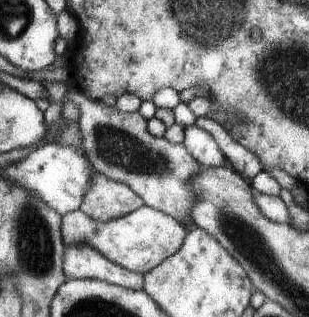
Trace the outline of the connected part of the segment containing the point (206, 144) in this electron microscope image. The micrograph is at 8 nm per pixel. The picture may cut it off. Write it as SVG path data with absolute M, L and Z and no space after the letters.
M196 124L184 128L183 144L190 155L204 168L230 166L216 140Z

